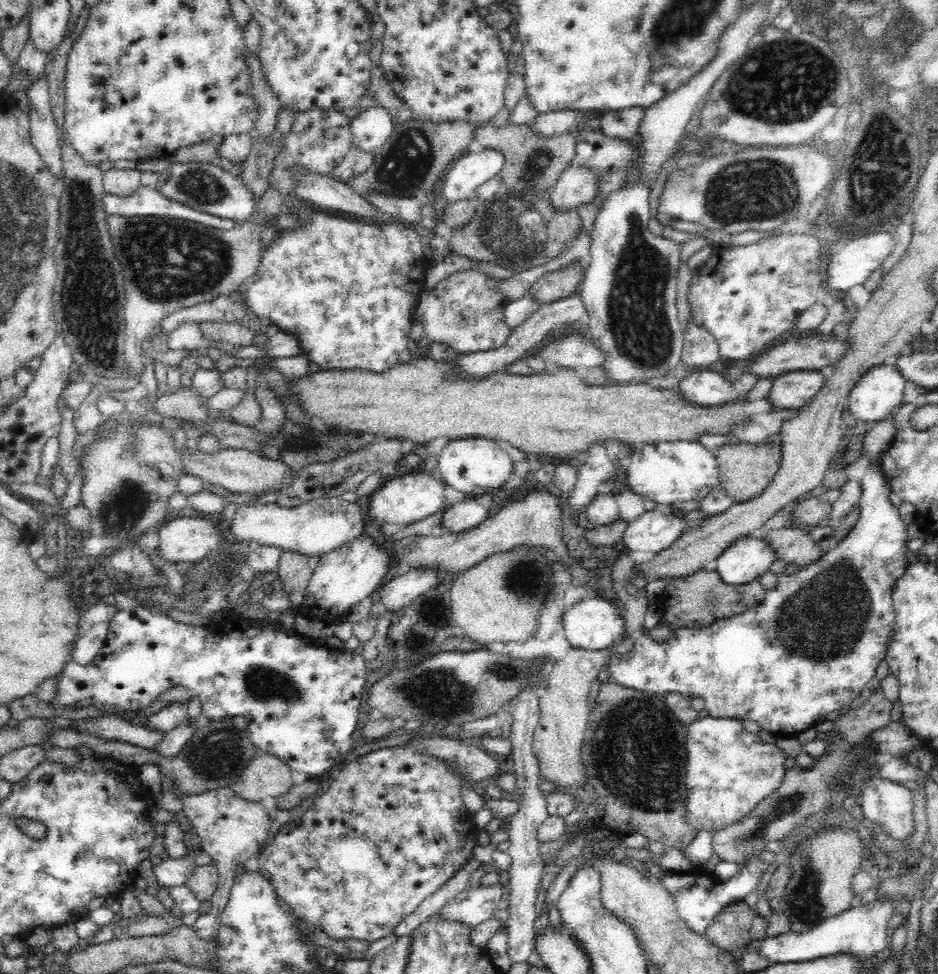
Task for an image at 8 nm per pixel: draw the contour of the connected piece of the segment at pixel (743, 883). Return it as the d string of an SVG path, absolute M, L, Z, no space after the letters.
M760 853L754 854L752 858L746 858L747 862L744 865L737 865L739 872L726 881L717 879L713 874L707 872L696 876L668 873L668 876L664 876L660 880L660 884L674 897L679 917L687 922L695 933L704 934L706 928L712 924L715 916L721 912L724 906L759 890L766 869L766 865L759 856Z

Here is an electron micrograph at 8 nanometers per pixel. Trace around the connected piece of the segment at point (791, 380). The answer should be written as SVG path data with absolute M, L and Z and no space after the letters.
M794 371L773 377L773 386L767 397L779 409L802 410L808 406L824 386L827 377L820 371Z

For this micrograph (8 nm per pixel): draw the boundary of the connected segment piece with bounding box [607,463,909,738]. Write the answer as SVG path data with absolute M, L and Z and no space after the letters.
M872 463L862 478L861 511L855 527L833 550L791 575L779 576L778 585L766 590L764 600L754 608L717 620L711 627L676 629L662 644L640 632L629 657L609 660L610 682L657 695L679 692L689 698L700 696L711 717L748 718L758 723L761 731L784 738L815 728L830 712L848 709L886 658L895 618L892 586L907 569L907 525L888 499L890 492L884 471Z

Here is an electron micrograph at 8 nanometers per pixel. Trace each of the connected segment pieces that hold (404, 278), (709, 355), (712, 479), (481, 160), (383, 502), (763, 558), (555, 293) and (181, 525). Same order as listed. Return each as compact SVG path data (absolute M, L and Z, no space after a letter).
M314 211L311 219L308 219L308 224L287 233L280 233L276 240L266 249L261 250L261 262L258 267L258 272L254 276L250 276L242 286L240 291L244 294L246 304L258 316L268 318L278 325L280 331L285 334L292 335L299 340L302 354L308 357L308 360L317 364L322 371L327 370L352 370L358 369L370 373L381 373L393 366L396 366L400 361L400 354L408 349L410 339L408 334L414 325L413 312L414 306L420 294L426 289L425 275L430 267L426 263L427 254L423 249L423 235L418 235L414 229L396 226L394 224L384 223L364 223L339 216L336 214L328 215L322 211Z
M692 323L683 336L681 361L690 368L710 366L721 359L718 343L712 334Z
M676 441L645 444L641 449L636 449L627 475L626 482L631 490L658 504L659 509L670 511L683 502L702 502L720 485L721 470L716 455L700 442Z
M494 148L467 151L444 172L446 180L441 188L442 198L447 198L448 204L471 199L481 184L499 176L504 165L505 157Z
M413 471L408 475L393 478L371 494L368 503L368 520L370 526L385 528L387 531L395 530L397 526L414 524L424 520L427 516L443 508L444 484L436 481L430 473L417 473Z
M742 537L717 558L717 571L726 584L746 584L760 579L777 560L765 539Z
M570 268L544 274L532 284L526 295L540 304L551 303L574 295L574 292L580 290L583 272L581 268Z
M177 517L165 522L157 534L156 554L172 565L201 561L221 542L219 527L202 518Z

